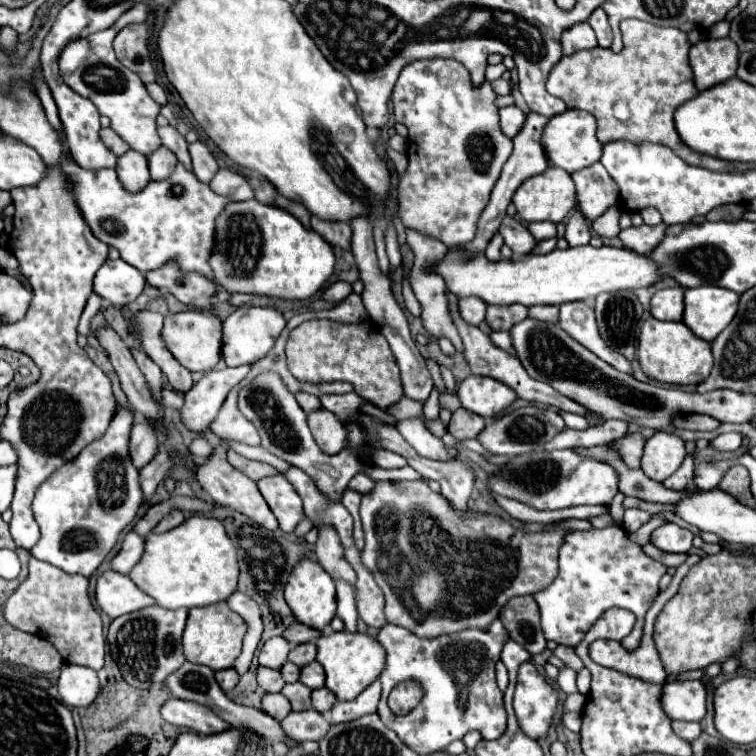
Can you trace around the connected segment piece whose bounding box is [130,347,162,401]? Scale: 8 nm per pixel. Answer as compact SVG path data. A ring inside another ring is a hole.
M130 347L130 353L132 353L134 361L138 363L140 371L144 373L144 377L148 379L148 385L152 385L152 391L156 395L156 401L160 401L160 389L162 389L162 371L160 371L160 367L142 349Z

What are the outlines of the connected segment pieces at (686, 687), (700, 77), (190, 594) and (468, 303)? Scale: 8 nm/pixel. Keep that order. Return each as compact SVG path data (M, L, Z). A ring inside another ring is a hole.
M700 681L666 683L662 707L670 719L702 721L706 715L706 689Z
M730 37L706 39L690 47L690 67L694 71L694 83L698 91L706 91L736 75L738 47Z
M192 515L188 517L180 527L166 531L162 535L148 535L146 539L146 551L144 559L130 571L130 579L148 595L156 599L156 603L164 609L180 609L180 607L206 607L212 603L226 601L238 585L238 557L236 557L236 547L226 535L224 525L214 519L214 517L204 517L204 515Z
M460 299L458 311L466 323L480 325L486 315L486 303L480 303L480 299Z

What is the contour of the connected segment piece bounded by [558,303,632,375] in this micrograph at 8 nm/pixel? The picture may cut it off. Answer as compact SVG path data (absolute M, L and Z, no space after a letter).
M562 303L560 305L560 319L558 325L566 329L566 333L582 343L586 349L590 349L594 355L598 355L602 361L608 365L616 367L618 371L624 371L632 375L632 365L630 361L620 355L618 351L610 349L602 337L598 335L596 319L594 319L594 309L588 307L586 303Z

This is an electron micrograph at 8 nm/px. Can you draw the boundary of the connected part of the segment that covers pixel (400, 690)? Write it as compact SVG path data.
M400 683L400 687L392 689L388 697L388 705L392 707L392 711L396 711L396 715L406 715L408 711L412 711L412 707L416 707L418 701L420 687L416 687L416 683Z

